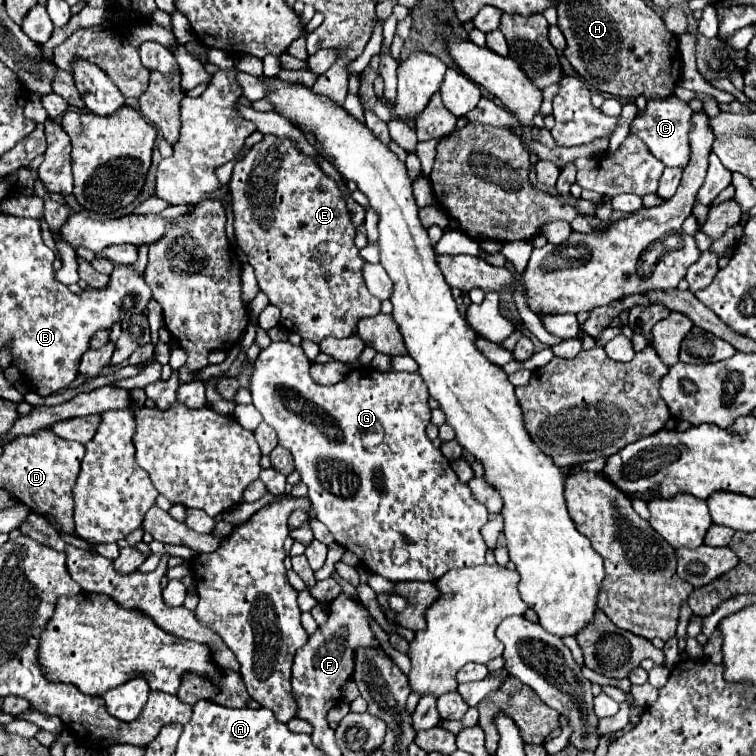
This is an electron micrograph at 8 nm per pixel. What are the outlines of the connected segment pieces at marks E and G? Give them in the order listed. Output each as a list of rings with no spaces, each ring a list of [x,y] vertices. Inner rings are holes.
[[[265,135],[261,143],[253,145],[247,153],[245,159],[241,159],[239,163],[235,163],[233,169],[233,177],[229,183],[229,191],[233,197],[233,215],[235,215],[235,237],[237,237],[237,247],[247,255],[247,263],[255,269],[255,277],[259,283],[259,289],[269,297],[269,303],[275,305],[281,311],[281,327],[285,331],[293,331],[299,333],[303,339],[309,339],[313,343],[321,343],[321,339],[325,337],[351,337],[357,333],[357,321],[363,317],[373,317],[377,313],[377,305],[381,305],[381,301],[377,297],[373,297],[363,281],[363,263],[365,259],[359,255],[359,249],[353,243],[355,237],[355,227],[351,223],[351,215],[347,211],[347,203],[345,197],[341,195],[337,183],[325,175],[325,171],[319,167],[319,163],[305,155],[295,141],[287,139],[287,137],[275,137],[275,135]]]
[[[279,341],[279,343],[271,343],[267,349],[263,349],[259,353],[257,361],[253,363],[251,395],[253,395],[253,405],[263,415],[263,421],[269,423],[277,431],[279,445],[283,445],[285,449],[291,451],[293,461],[295,461],[295,469],[301,473],[301,481],[309,487],[307,497],[309,497],[313,509],[317,511],[317,519],[323,525],[327,525],[327,529],[333,533],[335,541],[341,547],[355,553],[361,559],[361,563],[365,563],[369,569],[373,569],[375,573],[379,573],[381,577],[385,577],[389,581],[437,581],[449,569],[485,565],[487,545],[483,541],[481,527],[487,523],[489,513],[479,501],[475,501],[469,485],[465,485],[457,479],[455,471],[449,465],[449,459],[439,449],[433,447],[431,439],[425,433],[425,427],[431,421],[431,409],[427,403],[429,391],[427,391],[427,385],[419,373],[397,373],[397,371],[379,373],[371,367],[357,367],[347,375],[347,379],[339,381],[337,385],[323,387],[311,379],[309,359],[303,355],[301,347],[291,345],[289,341]]]

